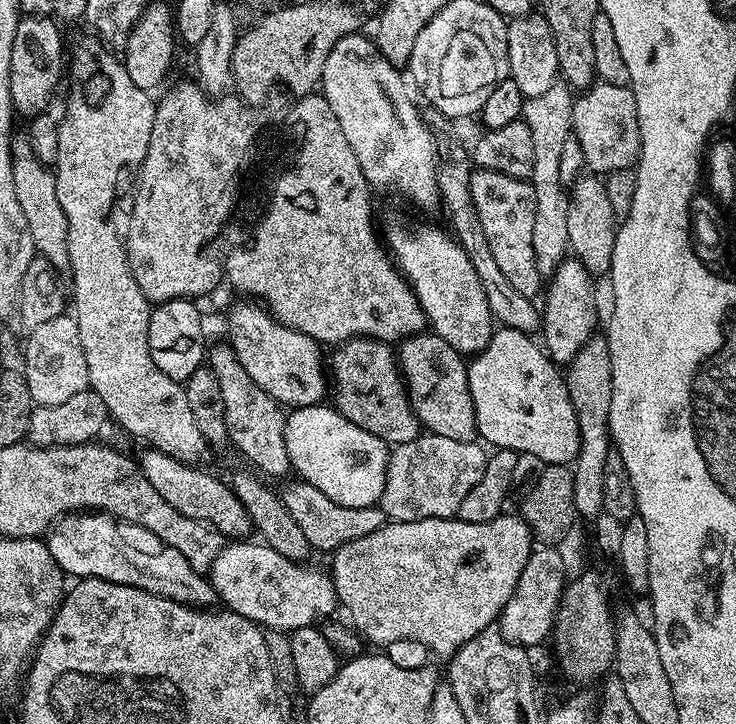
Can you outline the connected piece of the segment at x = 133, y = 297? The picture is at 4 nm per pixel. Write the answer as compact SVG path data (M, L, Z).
M99 39L80 40L76 44L76 49L70 52L70 72L72 68L73 84L68 88L68 101L64 104L64 117L61 115L58 120L58 158L54 165L56 174L56 185L58 186L58 202L62 202L62 211L66 214L66 226L68 227L68 257L70 266L68 272L72 276L72 288L70 284L70 308L78 322L78 334L82 334L82 350L86 350L86 370L88 371L88 387L91 391L106 402L106 410L113 421L117 420L126 431L132 436L137 436L140 440L149 440L147 443L156 448L159 452L164 452L170 458L182 461L183 464L193 466L201 463L200 459L204 456L204 451L209 451L210 445L204 441L198 426L194 426L194 413L190 411L190 402L186 402L182 384L178 381L171 380L154 364L151 357L150 342L147 340L147 332L150 330L150 302L142 294L138 282L134 282L134 274L128 265L128 256L126 253L126 244L116 233L116 228L108 224L108 215L112 212L112 203L116 200L116 187L120 184L120 175L123 172L131 173L139 169L141 162L146 158L146 150L150 146L150 130L154 130L154 114L156 113L157 101L151 100L149 93L130 80L129 75L124 69L123 63L118 56L109 50Z

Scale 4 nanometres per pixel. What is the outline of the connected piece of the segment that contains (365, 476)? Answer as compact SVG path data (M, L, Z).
M327 403L311 404L305 408L294 408L287 413L284 421L284 442L286 454L292 463L291 471L310 486L322 490L330 502L338 502L338 506L376 506L380 503L380 495L386 480L389 445L382 438L362 430L362 426L354 426L350 418L342 418L335 407Z

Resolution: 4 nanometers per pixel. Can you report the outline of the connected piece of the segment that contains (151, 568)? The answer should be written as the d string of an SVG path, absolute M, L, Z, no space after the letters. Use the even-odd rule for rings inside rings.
M92 510L64 514L47 533L46 543L58 566L69 577L93 576L106 582L118 582L201 610L211 609L217 603L216 591L205 573L194 570L179 550L166 546L162 538L137 524L125 524L114 516Z

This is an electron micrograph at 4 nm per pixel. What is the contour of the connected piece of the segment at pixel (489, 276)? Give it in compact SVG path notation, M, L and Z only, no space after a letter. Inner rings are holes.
M456 144L453 148L443 149L442 159L438 164L436 181L440 191L439 207L444 208L444 216L448 219L447 227L453 236L466 250L466 258L470 258L470 266L474 266L474 274L478 274L478 282L482 282L482 294L486 294L486 302L492 311L492 319L497 325L505 328L513 328L519 332L535 333L542 324L542 312L534 305L533 297L526 294L518 294L510 281L502 274L498 267L498 261L490 250L490 242L486 242L486 234L482 234L482 224L478 222L476 207L472 202L470 194L469 178L474 171L474 165L470 159L470 152L467 147Z

